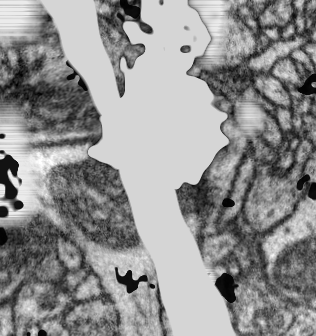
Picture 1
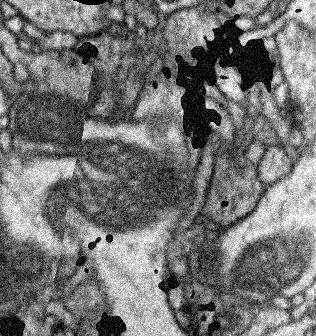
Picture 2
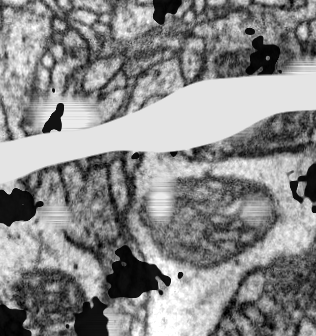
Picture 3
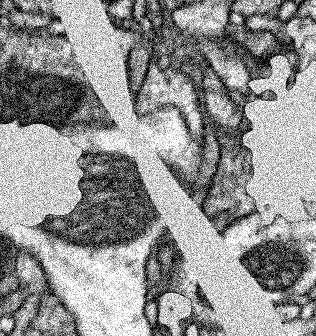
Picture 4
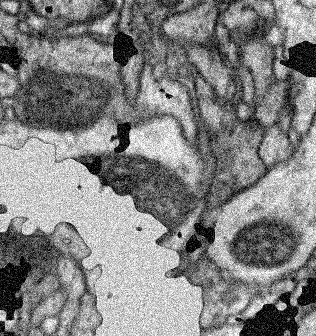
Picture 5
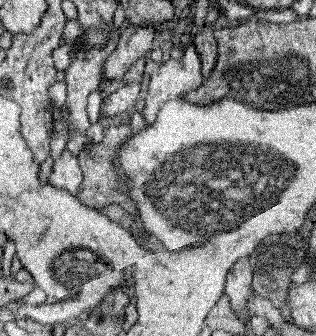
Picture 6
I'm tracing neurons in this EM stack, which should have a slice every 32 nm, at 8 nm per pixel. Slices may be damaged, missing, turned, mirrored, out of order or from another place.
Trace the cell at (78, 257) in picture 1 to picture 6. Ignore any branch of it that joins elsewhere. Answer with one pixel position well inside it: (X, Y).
(237, 285)

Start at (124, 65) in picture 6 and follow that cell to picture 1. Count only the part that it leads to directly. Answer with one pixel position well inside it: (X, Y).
(268, 86)

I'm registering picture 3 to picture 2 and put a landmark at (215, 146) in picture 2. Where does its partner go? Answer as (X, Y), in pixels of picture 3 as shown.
(109, 165)

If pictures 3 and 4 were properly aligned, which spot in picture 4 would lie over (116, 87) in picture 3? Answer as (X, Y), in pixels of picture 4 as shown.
(214, 92)

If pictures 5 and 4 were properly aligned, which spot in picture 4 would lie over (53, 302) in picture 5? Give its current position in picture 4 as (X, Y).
(10, 303)

